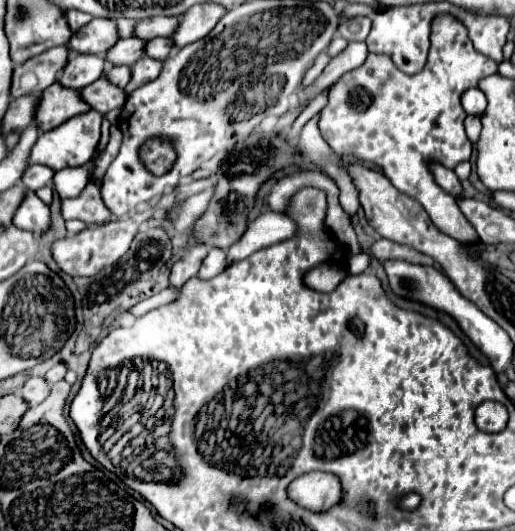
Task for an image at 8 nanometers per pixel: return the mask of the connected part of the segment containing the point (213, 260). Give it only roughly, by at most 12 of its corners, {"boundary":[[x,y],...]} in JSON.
{"boundary":[[210,249],[198,277],[212,279],[228,267],[226,253]]}

